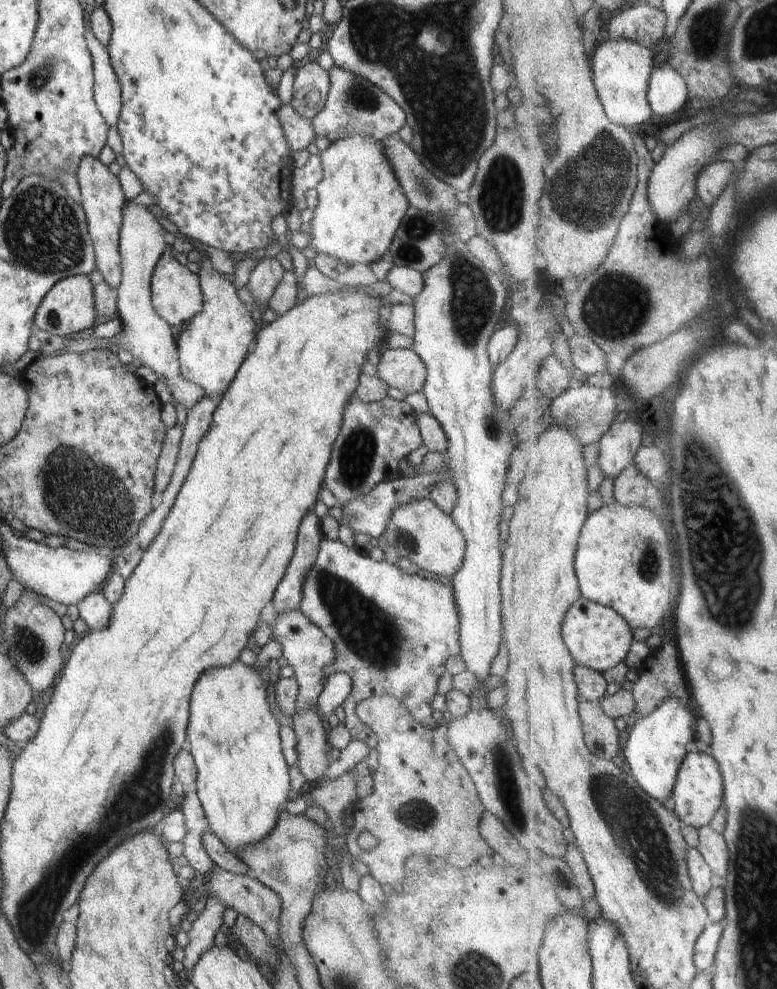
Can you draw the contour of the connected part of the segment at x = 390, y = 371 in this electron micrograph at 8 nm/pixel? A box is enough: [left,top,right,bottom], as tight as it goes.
[377,349,427,395]

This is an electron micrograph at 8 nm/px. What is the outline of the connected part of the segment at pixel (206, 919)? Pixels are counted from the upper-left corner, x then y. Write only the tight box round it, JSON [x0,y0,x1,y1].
[183,897,226,973]

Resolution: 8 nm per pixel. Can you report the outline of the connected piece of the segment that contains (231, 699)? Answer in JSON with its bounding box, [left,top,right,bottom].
[187,659,292,854]

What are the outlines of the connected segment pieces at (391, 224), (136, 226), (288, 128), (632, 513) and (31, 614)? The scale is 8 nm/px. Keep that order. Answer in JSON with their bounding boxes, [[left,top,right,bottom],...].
[[307,135,410,267],[111,200,205,410],[277,104,316,152],[576,500,674,629],[1,588,66,692]]

